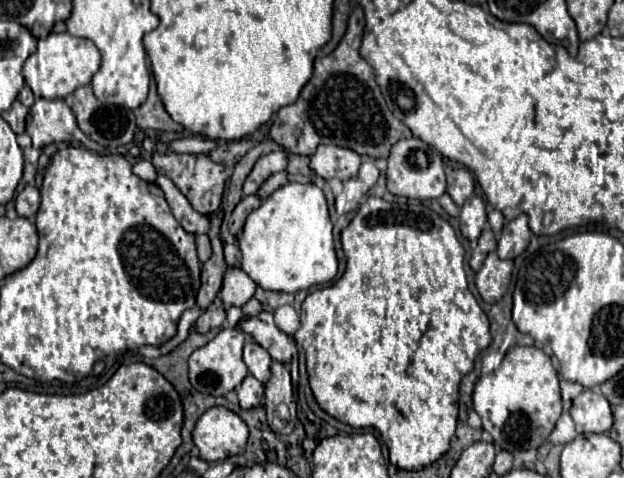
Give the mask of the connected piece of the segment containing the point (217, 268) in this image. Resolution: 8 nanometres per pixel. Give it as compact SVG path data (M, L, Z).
M221 210L211 216L209 238L211 238L211 246L213 246L213 256L201 268L201 288L199 288L199 294L197 294L197 306L203 308L203 310L215 300L215 296L221 288L221 282L223 282L223 272L227 268L225 258L223 258L223 244L219 242L221 220L223 220Z

